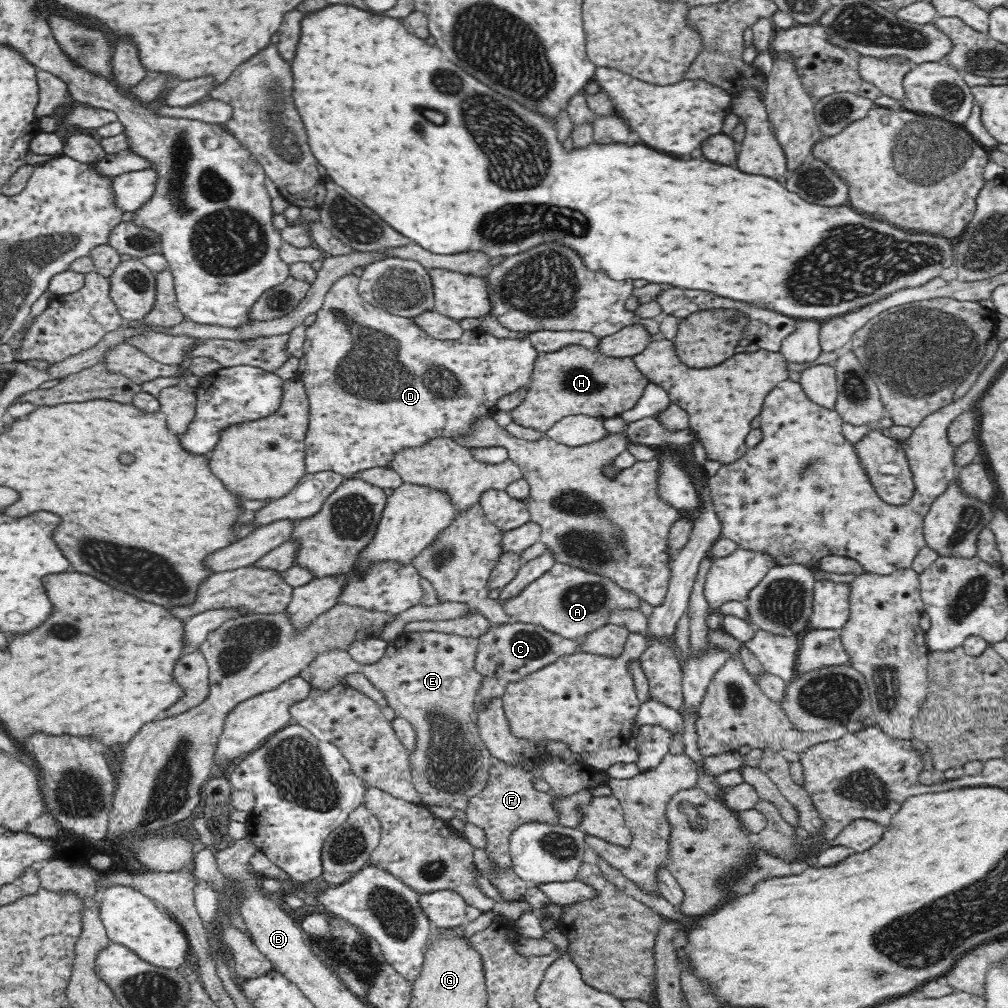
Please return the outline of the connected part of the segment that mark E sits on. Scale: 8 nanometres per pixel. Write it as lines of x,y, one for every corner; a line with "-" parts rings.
404,630
402,634
394,639
386,647
384,654
373,663
364,664
358,663
358,661
352,658
352,655
346,649
340,649
340,647
332,647
327,651
321,652
314,658
314,660
305,669
310,673
311,686
318,687
320,689
329,690
331,686
338,683
344,683
344,676
346,673
360,673
363,674
384,696
387,700
387,704
391,706
395,712
396,717
405,718
412,726
415,732
415,745
414,750
409,754
409,761
412,771
413,782
415,783
416,790
420,792
421,803
428,805
440,805
445,807
452,807
453,809
464,810
467,807
467,802
472,797
475,797
481,790
484,790
487,786
487,780
489,778
489,772
493,768
490,763
489,756
491,753
488,751
488,747
485,746
484,741
480,738
479,730
474,719
474,712
476,702
478,700
478,690
482,685
483,677
475,667
476,654
478,652
479,639
472,636
460,636
458,634
450,634
446,632
438,631
422,631
412,632

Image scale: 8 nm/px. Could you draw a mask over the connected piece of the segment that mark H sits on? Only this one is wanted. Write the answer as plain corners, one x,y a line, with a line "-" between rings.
579,344
563,346
554,352
539,353
534,364
532,384
519,406
511,410
512,421
546,433
565,416
586,414
603,419
632,410
640,400
649,378
634,364
632,357
606,356

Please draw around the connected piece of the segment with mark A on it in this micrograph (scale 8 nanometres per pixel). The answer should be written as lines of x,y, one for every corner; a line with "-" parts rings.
556,562
546,574
500,603
506,616
515,622
544,627
568,640
580,640
589,632
609,624
617,610
640,610
642,601
635,592
620,587
606,576

